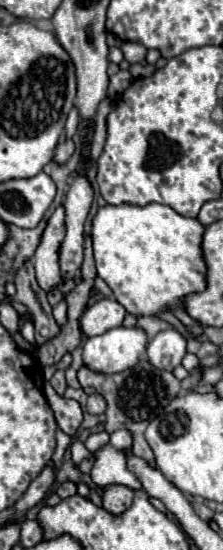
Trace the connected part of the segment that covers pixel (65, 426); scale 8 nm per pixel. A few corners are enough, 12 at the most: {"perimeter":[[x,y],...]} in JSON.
{"perimeter":[[50,382],[46,400],[58,428],[70,438],[82,424],[76,400],[60,396]]}

